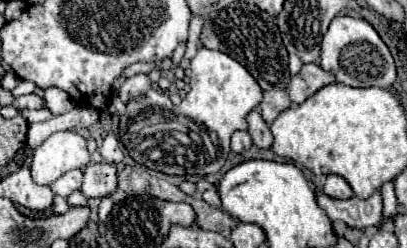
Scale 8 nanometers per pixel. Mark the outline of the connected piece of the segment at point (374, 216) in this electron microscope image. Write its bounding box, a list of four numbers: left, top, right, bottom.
[317,191,391,229]

